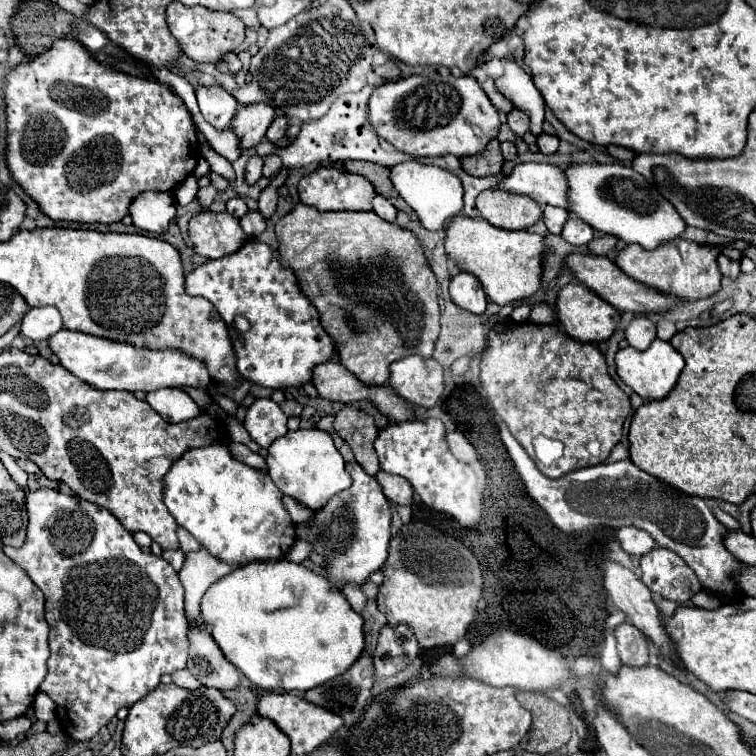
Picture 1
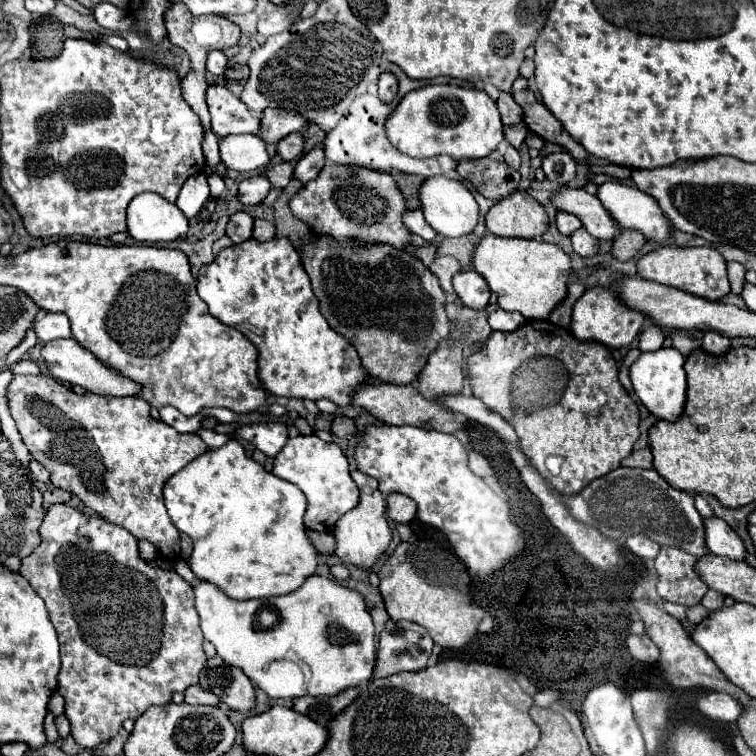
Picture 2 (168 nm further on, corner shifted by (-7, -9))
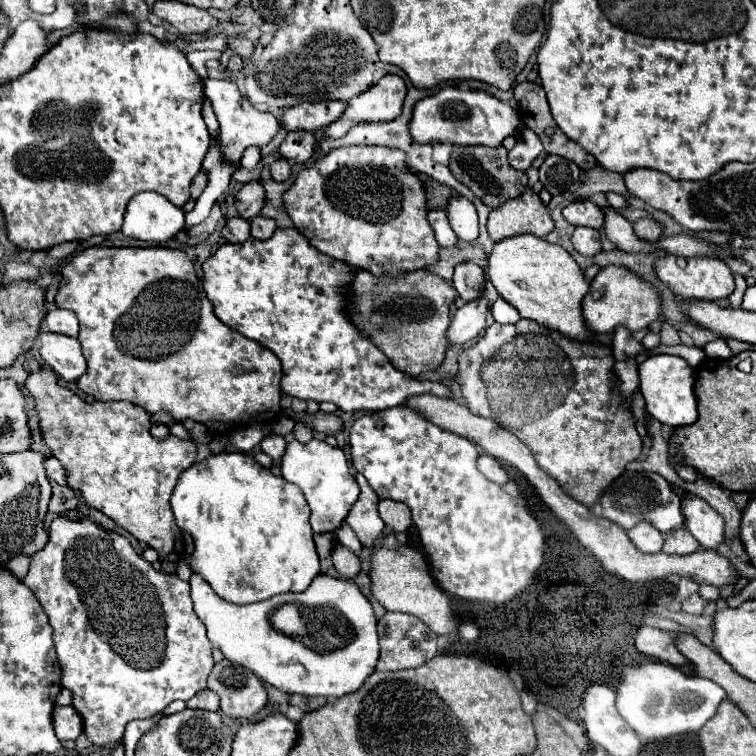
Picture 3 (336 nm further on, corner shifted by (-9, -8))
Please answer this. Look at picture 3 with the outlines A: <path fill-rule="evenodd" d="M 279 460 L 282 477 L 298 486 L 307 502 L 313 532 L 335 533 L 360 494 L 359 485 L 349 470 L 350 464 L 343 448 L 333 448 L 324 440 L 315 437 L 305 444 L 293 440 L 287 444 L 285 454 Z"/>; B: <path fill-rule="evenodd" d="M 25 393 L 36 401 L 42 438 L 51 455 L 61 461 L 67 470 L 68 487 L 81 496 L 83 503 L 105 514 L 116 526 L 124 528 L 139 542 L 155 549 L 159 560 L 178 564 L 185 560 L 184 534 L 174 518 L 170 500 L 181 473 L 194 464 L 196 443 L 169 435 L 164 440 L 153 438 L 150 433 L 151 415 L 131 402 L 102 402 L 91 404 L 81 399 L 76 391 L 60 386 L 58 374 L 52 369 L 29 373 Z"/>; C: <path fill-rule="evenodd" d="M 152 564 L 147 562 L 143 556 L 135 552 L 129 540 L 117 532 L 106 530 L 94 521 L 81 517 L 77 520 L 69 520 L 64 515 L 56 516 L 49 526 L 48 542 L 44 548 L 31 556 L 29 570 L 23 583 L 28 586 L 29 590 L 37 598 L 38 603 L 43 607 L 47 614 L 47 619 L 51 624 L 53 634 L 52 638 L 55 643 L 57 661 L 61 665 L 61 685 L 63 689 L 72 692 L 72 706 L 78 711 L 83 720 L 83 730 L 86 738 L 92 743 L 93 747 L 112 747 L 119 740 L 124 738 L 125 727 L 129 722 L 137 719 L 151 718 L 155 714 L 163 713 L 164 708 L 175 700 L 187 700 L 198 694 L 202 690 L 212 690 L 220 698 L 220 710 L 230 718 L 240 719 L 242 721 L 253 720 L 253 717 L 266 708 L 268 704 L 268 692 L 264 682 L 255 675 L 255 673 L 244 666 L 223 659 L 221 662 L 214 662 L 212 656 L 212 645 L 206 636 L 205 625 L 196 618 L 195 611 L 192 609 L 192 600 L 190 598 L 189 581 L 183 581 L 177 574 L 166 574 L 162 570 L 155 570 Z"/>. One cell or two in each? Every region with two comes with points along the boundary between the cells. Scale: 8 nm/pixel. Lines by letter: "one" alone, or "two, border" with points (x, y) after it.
A: one
B: one
C: two, border (216, 663), (207, 677), (207, 688)

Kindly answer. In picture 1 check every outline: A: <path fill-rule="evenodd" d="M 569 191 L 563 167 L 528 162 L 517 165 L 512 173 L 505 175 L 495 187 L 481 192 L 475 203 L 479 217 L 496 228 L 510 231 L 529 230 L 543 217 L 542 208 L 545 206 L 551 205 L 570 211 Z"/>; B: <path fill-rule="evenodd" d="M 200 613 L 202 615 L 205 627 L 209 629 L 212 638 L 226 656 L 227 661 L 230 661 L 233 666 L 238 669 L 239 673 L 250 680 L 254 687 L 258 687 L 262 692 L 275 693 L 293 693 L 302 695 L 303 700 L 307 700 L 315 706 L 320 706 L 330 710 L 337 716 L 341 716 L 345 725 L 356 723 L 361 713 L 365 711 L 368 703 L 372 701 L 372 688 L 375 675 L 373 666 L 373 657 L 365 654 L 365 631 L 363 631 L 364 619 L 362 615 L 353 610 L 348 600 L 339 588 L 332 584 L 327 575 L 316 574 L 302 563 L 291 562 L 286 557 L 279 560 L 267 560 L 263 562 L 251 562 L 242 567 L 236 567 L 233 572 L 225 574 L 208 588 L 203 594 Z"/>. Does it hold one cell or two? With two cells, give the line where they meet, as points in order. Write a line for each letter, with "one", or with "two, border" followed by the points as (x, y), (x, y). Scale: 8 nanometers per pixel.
A: two, border (495, 186), (511, 192), (528, 195), (542, 207)
B: two, border (363, 651), (343, 673), (300, 694)

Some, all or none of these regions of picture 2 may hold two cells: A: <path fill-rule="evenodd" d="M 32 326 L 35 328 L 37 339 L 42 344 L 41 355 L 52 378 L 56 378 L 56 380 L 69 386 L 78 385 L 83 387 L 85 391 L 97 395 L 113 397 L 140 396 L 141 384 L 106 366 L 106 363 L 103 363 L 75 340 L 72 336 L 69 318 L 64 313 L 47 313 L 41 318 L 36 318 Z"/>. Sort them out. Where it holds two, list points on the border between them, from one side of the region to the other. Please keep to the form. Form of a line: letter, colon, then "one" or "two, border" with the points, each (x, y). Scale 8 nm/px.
A: two, border (71, 336), (56, 338), (42, 344)

